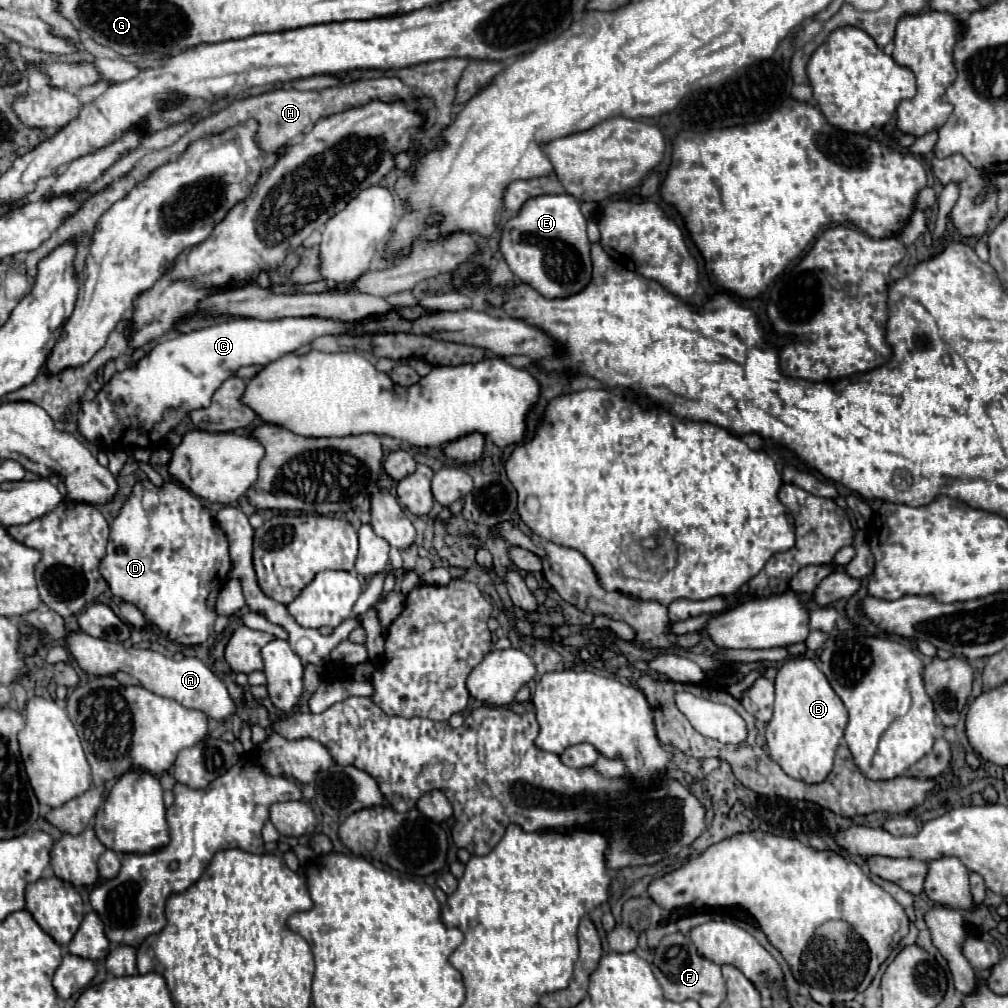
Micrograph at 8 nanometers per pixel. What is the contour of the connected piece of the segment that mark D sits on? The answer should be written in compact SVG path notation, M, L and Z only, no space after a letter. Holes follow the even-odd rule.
M144 480L132 488L132 496L110 526L106 556L100 562L100 574L106 578L112 594L124 602L138 606L142 612L146 612L144 616L148 622L156 624L164 634L184 646L202 644L204 640L208 640L208 636L212 636L216 612L212 608L206 608L206 596L212 588L222 588L226 584L228 572L230 558L228 538L224 530L220 528L220 524L216 524L210 508L206 508L198 496L194 496L174 480L164 482L162 486L154 486L150 480ZM144 490L154 490L158 494L158 504L150 510L146 510L146 506L142 504Z

